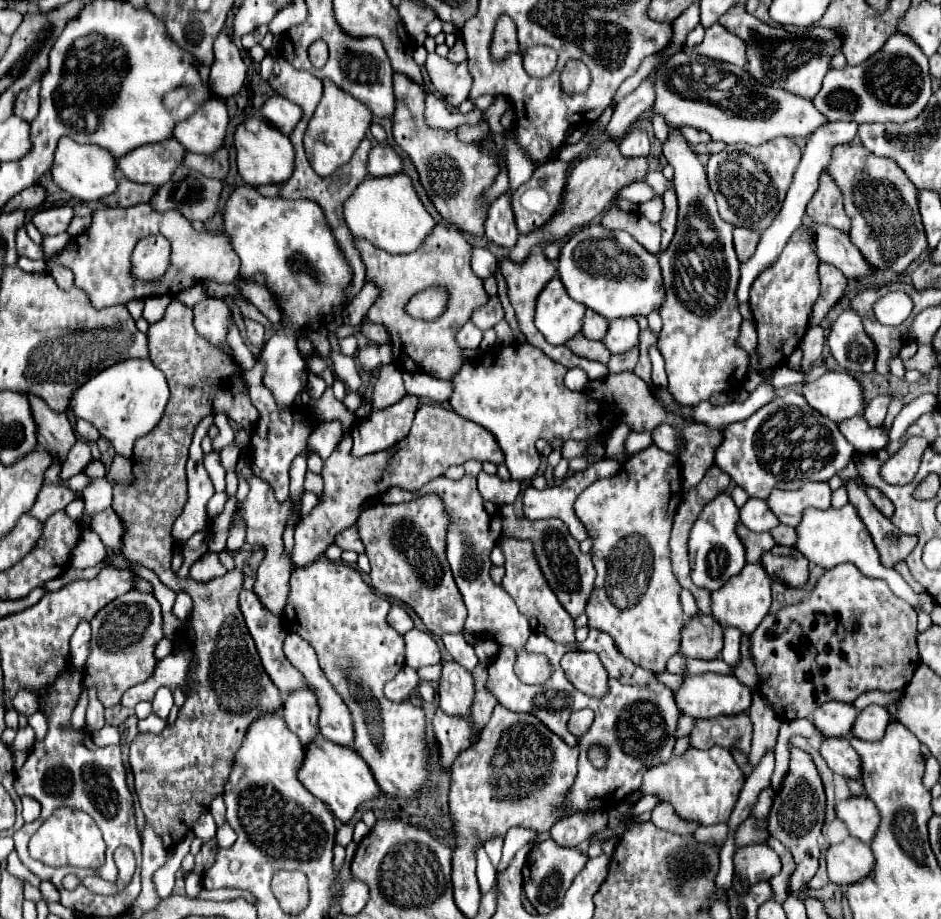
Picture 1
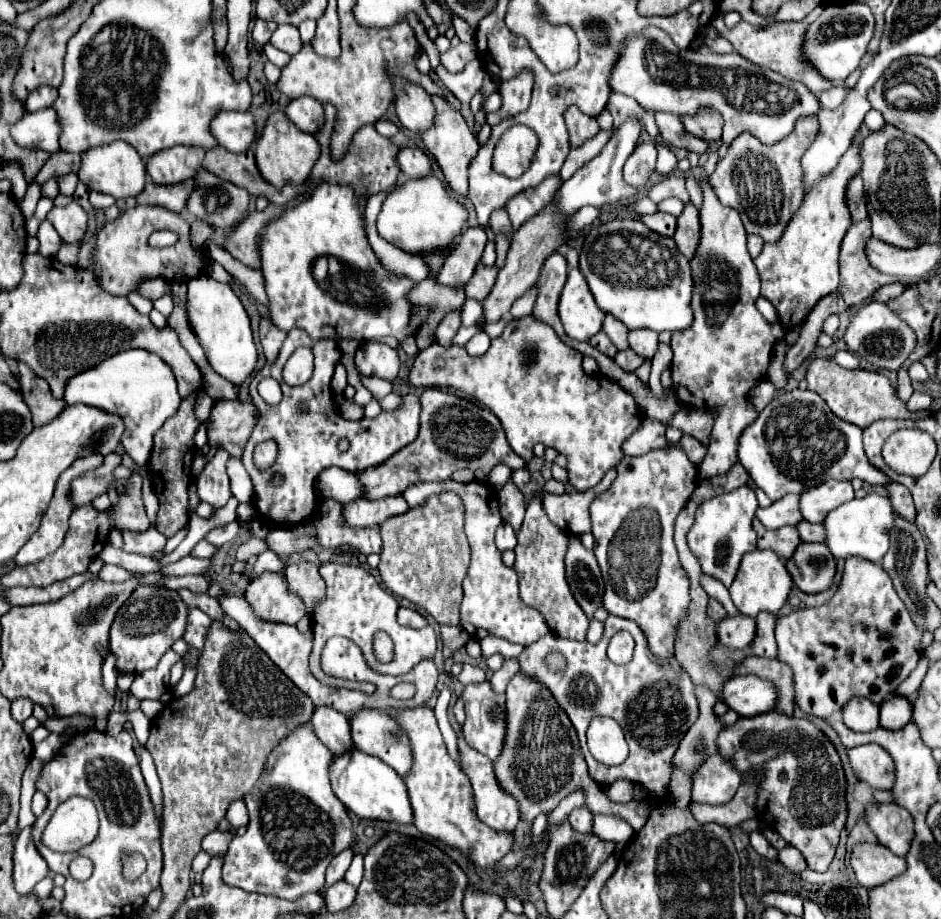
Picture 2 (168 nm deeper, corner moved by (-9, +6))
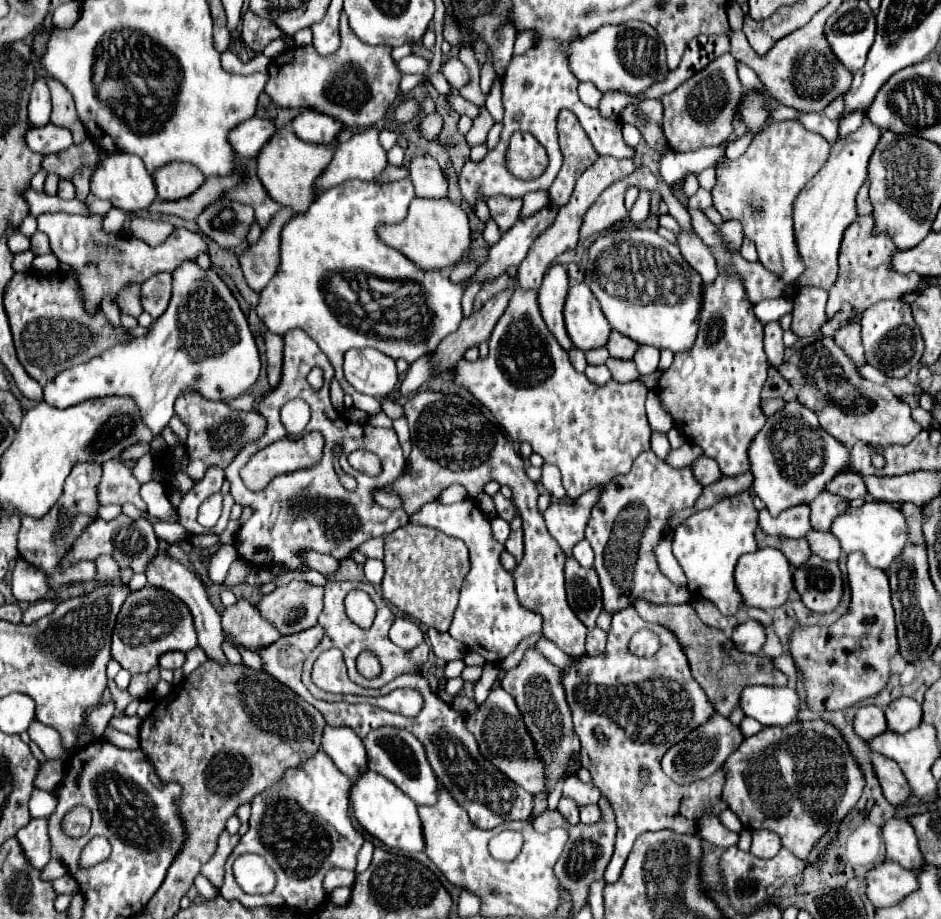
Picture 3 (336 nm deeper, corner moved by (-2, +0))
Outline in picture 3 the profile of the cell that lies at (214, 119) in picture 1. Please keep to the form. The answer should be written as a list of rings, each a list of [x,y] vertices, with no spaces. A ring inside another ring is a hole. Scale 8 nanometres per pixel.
[[[253,117],[253,119],[237,125],[229,133],[229,141],[231,141],[235,153],[247,161],[247,159],[255,159],[259,155],[259,151],[275,135],[275,131],[277,131],[277,127],[273,121]]]

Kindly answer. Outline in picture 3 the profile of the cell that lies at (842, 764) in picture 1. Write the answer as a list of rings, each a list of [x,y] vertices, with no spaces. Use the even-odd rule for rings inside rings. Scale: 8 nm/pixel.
[[[879,753],[871,755],[877,779],[883,787],[883,795],[887,797],[889,803],[893,805],[903,805],[907,799],[913,797],[913,793],[909,793],[909,783],[905,781],[905,775],[901,773],[899,765],[893,759],[887,759]]]

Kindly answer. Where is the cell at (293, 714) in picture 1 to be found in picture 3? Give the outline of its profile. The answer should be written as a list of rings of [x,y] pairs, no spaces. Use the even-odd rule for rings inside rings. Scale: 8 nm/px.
[[[325,727],[321,749],[333,759],[337,769],[353,781],[367,773],[367,753],[363,741],[345,727]]]

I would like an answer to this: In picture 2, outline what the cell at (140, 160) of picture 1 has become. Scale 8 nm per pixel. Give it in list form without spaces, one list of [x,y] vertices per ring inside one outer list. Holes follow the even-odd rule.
[[[176,145],[158,151],[156,155],[150,155],[146,159],[146,173],[154,183],[160,185],[186,181],[200,171],[204,153],[206,151],[202,147],[186,147],[186,145]]]

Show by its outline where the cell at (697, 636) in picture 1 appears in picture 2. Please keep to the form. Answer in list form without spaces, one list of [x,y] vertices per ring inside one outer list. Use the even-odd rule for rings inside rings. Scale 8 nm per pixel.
[[[746,615],[724,617],[720,625],[716,625],[718,643],[728,649],[746,649],[756,633],[756,621]]]

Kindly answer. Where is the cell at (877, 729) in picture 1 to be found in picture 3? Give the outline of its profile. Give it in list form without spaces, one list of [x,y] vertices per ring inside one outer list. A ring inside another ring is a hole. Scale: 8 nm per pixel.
[[[899,697],[887,707],[885,717],[891,731],[907,733],[921,725],[921,705],[911,697]]]

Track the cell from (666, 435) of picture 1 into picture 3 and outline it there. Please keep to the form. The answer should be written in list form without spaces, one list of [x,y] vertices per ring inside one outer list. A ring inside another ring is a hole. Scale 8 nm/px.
[[[709,457],[697,459],[691,469],[693,469],[693,473],[695,473],[695,477],[697,477],[697,481],[699,481],[701,485],[711,485],[713,481],[719,481],[719,479],[723,477],[721,471],[719,471],[717,461],[713,461],[713,459],[709,459]]]

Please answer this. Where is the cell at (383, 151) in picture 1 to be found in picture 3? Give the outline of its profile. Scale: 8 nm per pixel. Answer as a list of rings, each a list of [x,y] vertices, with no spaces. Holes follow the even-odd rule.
[[[415,157],[409,161],[411,181],[415,185],[417,197],[443,199],[447,197],[447,179],[433,157]]]

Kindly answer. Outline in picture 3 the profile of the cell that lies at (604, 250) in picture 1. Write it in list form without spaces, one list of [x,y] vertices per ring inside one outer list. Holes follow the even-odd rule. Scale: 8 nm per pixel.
[[[619,229],[607,235],[601,235],[587,253],[583,261],[585,267],[585,283],[597,297],[607,321],[619,333],[625,333],[629,339],[639,345],[653,345],[657,349],[669,349],[673,353],[681,353],[693,347],[699,331],[699,311],[701,311],[701,293],[703,283],[701,275],[681,257],[677,245],[661,239],[657,231],[651,229]]]

